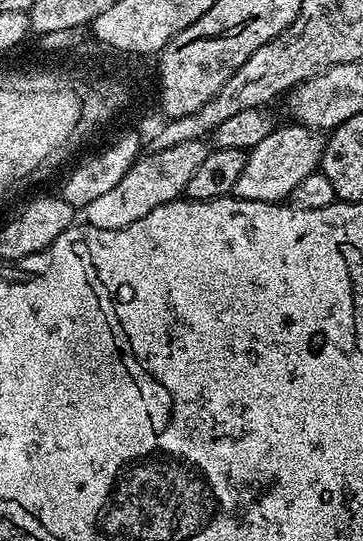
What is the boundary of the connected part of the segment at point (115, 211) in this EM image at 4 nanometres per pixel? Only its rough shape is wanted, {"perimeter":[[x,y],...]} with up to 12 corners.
{"perimeter":[[203,139],[149,151],[83,208],[122,230],[181,199],[209,154]]}

